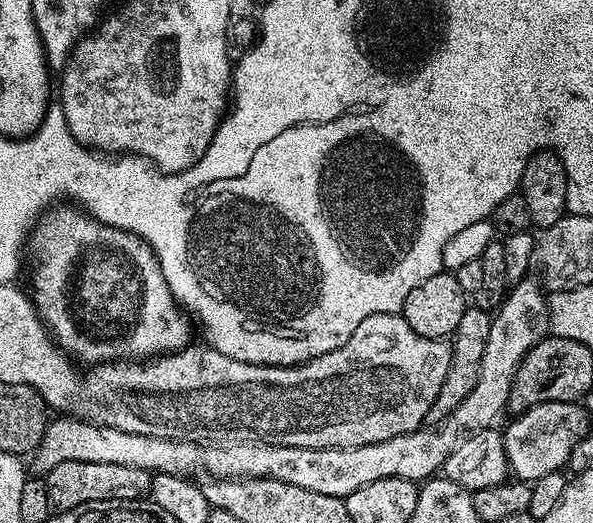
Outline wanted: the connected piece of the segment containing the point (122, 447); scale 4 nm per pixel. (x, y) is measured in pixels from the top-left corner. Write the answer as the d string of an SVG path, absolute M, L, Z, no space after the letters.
M537 277L522 278L518 283L509 287L508 293L502 305L498 307L496 313L490 320L490 331L488 332L488 340L484 344L484 356L480 360L480 368L476 376L476 384L472 384L472 392L468 392L468 396L464 396L464 400L460 400L460 404L443 422L437 423L433 428L419 428L412 432L404 432L404 436L392 436L392 440L380 440L380 444L364 444L363 446L353 446L352 448L328 448L321 450L320 448L292 448L291 446L273 446L272 444L264 444L263 442L235 442L233 440L225 444L203 444L201 442L184 442L181 438L157 438L156 436L140 436L136 432L122 432L120 428L108 428L107 426L97 426L95 422L85 422L82 418L71 418L69 416L58 416L47 425L44 436L40 440L38 449L33 451L32 459L34 458L34 466L39 475L45 474L52 468L56 468L56 464L64 464L64 460L84 460L92 464L129 464L131 468L144 468L154 474L181 474L183 476L198 476L194 474L206 474L202 476L209 476L211 479L215 478L267 478L268 480L284 480L284 484L296 484L296 488L308 488L308 492L324 492L324 496L336 496L343 500L346 499L352 492L356 492L356 488L364 488L364 484L372 484L372 480L388 480L389 478L403 478L409 482L423 483L427 478L435 477L441 471L444 460L448 460L448 456L452 456L452 452L456 452L456 448L464 440L468 440L468 436L472 436L481 430L491 429L495 425L494 421L502 414L502 409L507 409L510 392L512 390L512 380L516 376L516 372L520 368L520 364L524 360L524 356L530 349L534 347L534 343L539 342L542 338L547 337L548 334L548 298L544 293L543 287L540 285Z

